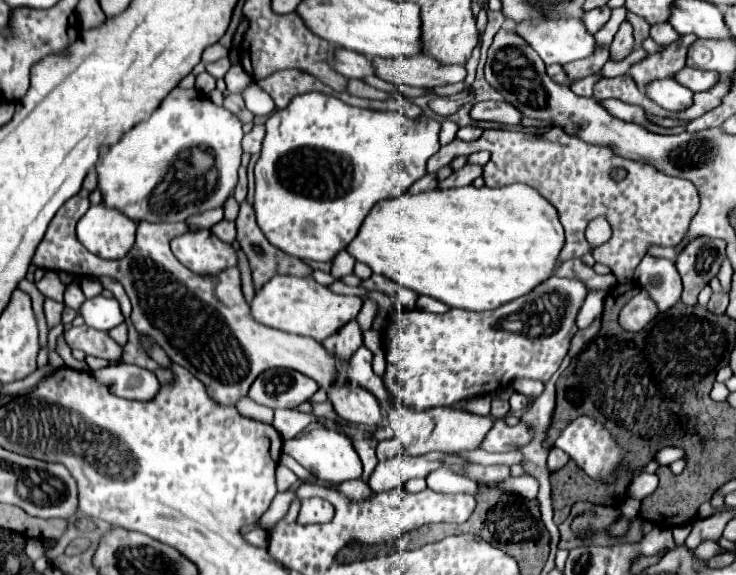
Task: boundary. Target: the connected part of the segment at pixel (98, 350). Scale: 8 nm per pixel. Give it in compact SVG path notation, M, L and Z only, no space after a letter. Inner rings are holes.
M70 327L64 331L64 339L70 349L82 349L86 355L102 357L108 361L120 361L122 347L106 333L92 327Z

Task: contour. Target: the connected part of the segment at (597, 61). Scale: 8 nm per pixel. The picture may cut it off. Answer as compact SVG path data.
M596 45L596 53L592 57L586 57L586 59L580 59L580 61L572 61L568 65L564 65L566 73L572 77L572 79L584 79L588 75L594 75L602 69L602 65L608 61L608 47L600 47Z

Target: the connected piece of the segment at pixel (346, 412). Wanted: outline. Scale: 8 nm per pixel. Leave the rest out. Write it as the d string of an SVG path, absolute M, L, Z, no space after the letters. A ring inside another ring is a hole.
M336 381L326 389L328 401L334 405L340 419L350 423L368 423L374 427L388 427L380 403L372 393L360 389L360 385L348 385L348 381Z

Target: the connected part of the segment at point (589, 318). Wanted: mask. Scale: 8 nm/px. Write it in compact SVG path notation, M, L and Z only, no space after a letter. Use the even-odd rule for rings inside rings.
M590 291L588 293L588 297L578 313L578 319L576 319L576 325L580 329L588 327L594 321L594 317L598 317L602 313L602 301L604 301L604 291Z

